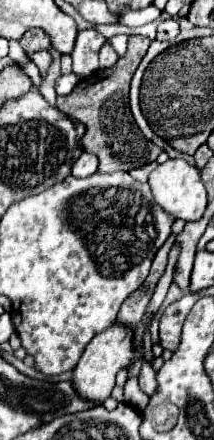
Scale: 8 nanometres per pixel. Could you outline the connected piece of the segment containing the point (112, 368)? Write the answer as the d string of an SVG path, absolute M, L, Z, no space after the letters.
M113 323L103 333L95 335L87 345L79 365L73 369L73 385L77 393L89 401L105 401L115 387L117 371L129 367L135 359L135 345L133 345L133 329L123 323Z

